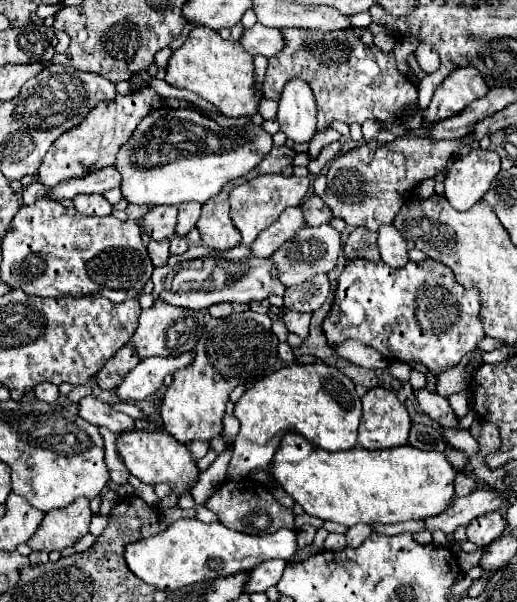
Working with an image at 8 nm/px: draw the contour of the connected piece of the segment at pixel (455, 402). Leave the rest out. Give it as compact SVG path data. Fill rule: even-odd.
M459 392L459 394L449 396L449 406L451 406L451 410L455 410L455 416L463 418L469 412L469 396L467 396L467 392Z

